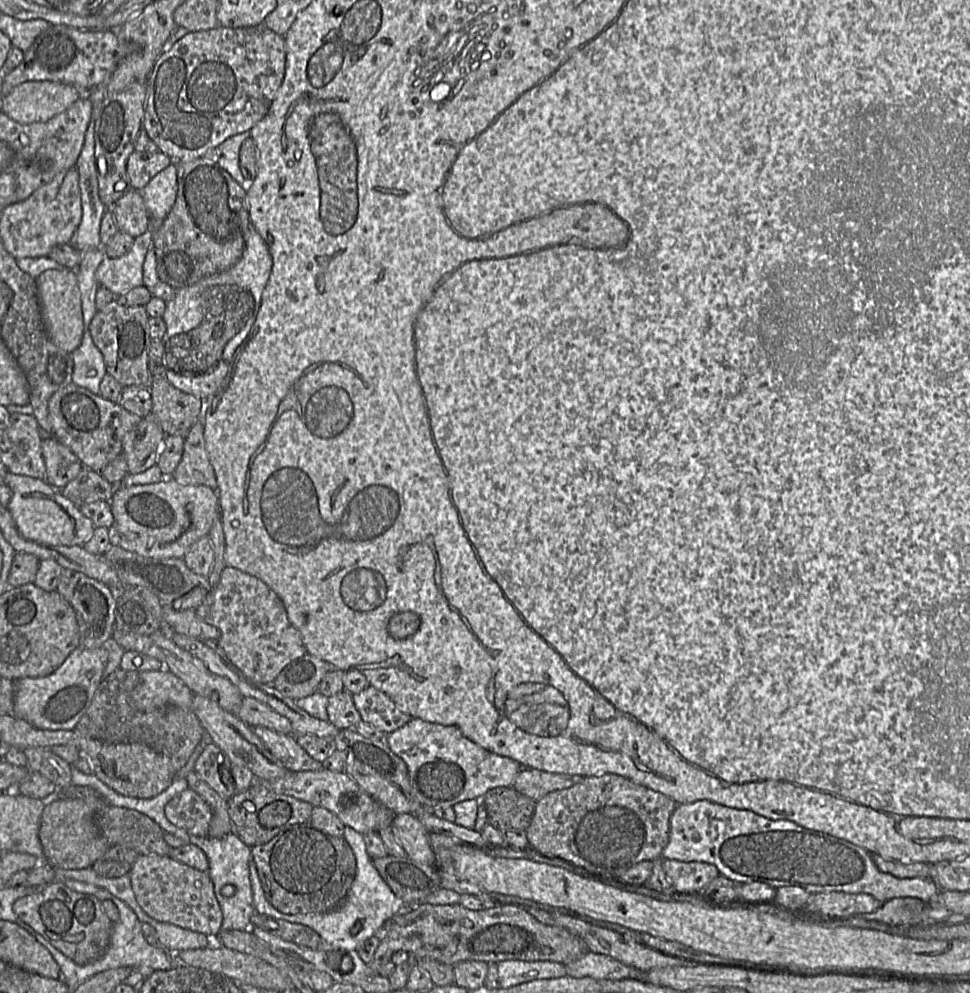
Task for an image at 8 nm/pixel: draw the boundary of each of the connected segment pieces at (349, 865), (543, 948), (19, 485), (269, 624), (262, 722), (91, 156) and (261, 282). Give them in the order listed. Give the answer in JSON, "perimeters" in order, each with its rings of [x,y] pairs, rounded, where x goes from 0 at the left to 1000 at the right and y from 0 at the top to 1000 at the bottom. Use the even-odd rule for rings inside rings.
{"perimeters":[[[[321,829],[298,832],[277,848],[259,853],[275,906],[294,920],[336,919],[354,908],[366,885],[366,860],[354,843],[342,842]]],[[[473,909],[434,910],[400,926],[392,940],[393,947],[386,965],[378,971],[389,981],[411,957],[465,972],[480,967],[511,970],[519,967],[558,967],[585,972],[608,959],[602,949],[585,936],[560,931],[542,913],[531,910],[515,910],[499,916],[486,916]]],[[[8,474],[5,486],[12,494],[7,513],[24,542],[47,550],[85,550],[97,536],[95,525],[47,483]]],[[[233,570],[228,575],[224,589],[213,597],[202,618],[225,633],[227,654],[263,688],[280,689],[297,669],[316,658],[310,638],[299,626],[288,600],[271,585],[246,573]]],[[[252,702],[242,720],[260,733],[273,732],[290,739],[301,740],[298,724],[262,703]]],[[[97,113],[88,135],[88,142],[77,168],[81,173],[85,204],[84,224],[73,246],[81,252],[107,251],[103,241],[103,227],[110,208],[102,198],[101,171],[98,159]]],[[[257,220],[257,240],[247,262],[237,271],[208,280],[205,286],[223,289],[246,289],[256,292],[263,311],[267,312],[270,295],[279,277],[281,262],[275,246]]]]}

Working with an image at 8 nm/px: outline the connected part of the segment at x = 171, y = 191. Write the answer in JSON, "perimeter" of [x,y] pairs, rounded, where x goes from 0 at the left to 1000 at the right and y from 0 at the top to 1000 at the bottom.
{"perimeter":[[[182,164],[161,175],[154,184],[142,191],[147,198],[149,207],[158,223],[158,230],[162,232],[175,215],[182,198]]]}

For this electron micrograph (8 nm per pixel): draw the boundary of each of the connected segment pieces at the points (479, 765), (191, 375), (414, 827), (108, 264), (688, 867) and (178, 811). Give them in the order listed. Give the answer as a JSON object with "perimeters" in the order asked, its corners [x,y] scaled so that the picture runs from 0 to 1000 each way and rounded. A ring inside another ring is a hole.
{"perimeters":[[[[425,723],[399,740],[403,756],[420,770],[427,803],[448,816],[467,813],[486,805],[497,805],[506,795],[528,792],[539,772],[531,765],[507,758],[481,743],[470,731]]],[[[227,363],[209,375],[182,375],[172,372],[169,380],[182,392],[204,401],[218,401],[235,377],[235,365]]],[[[423,819],[408,820],[402,834],[421,864],[448,872],[449,860],[443,850],[443,838],[429,822]]],[[[154,231],[138,240],[134,253],[123,259],[107,261],[99,272],[103,288],[112,291],[120,299],[147,287],[147,266],[157,246],[158,234]]],[[[684,865],[684,874],[696,897],[704,900],[722,898],[738,883],[740,875],[726,868]]],[[[196,794],[180,801],[169,814],[171,824],[195,842],[212,843],[219,819],[212,807]]]]}

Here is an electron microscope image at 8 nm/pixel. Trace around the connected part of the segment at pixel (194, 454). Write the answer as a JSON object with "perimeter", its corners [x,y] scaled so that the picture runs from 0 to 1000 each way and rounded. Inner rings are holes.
{"perimeter":[[[210,415],[190,443],[186,466],[175,479],[187,488],[210,488],[224,495],[224,484],[210,443]]]}

